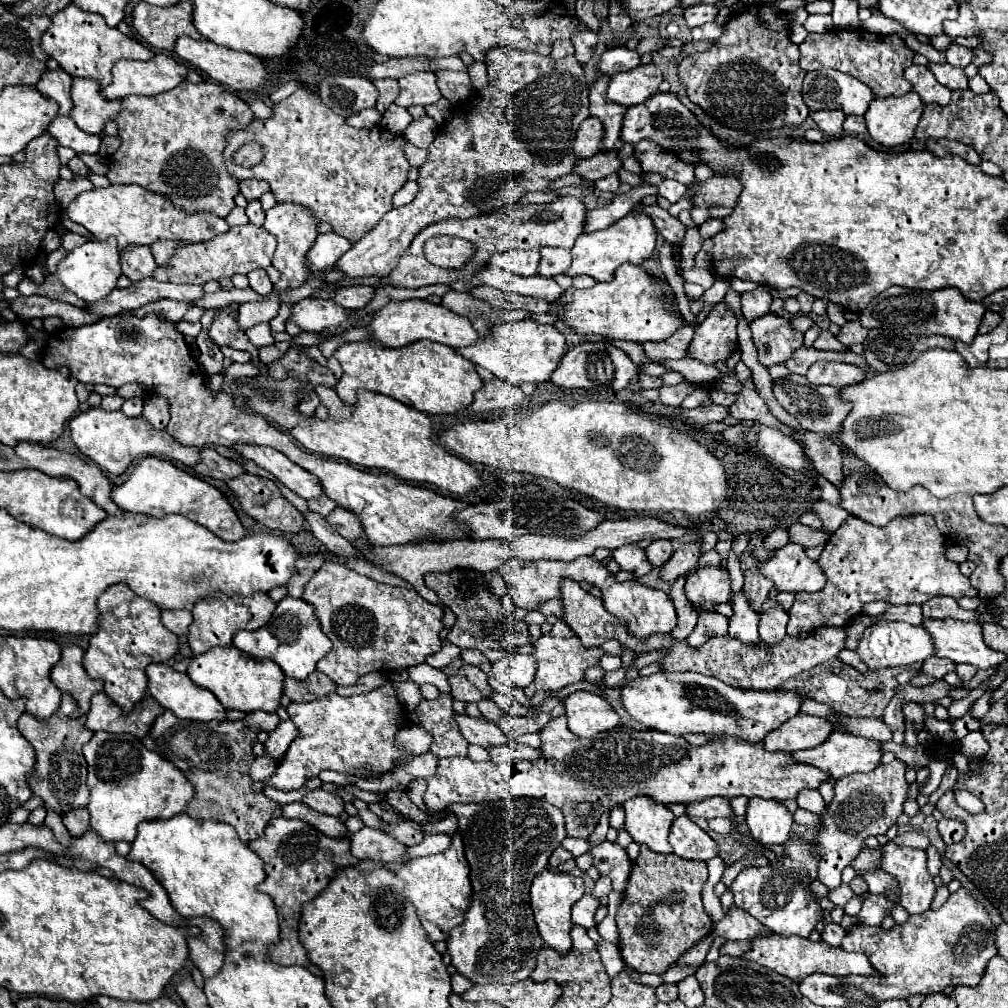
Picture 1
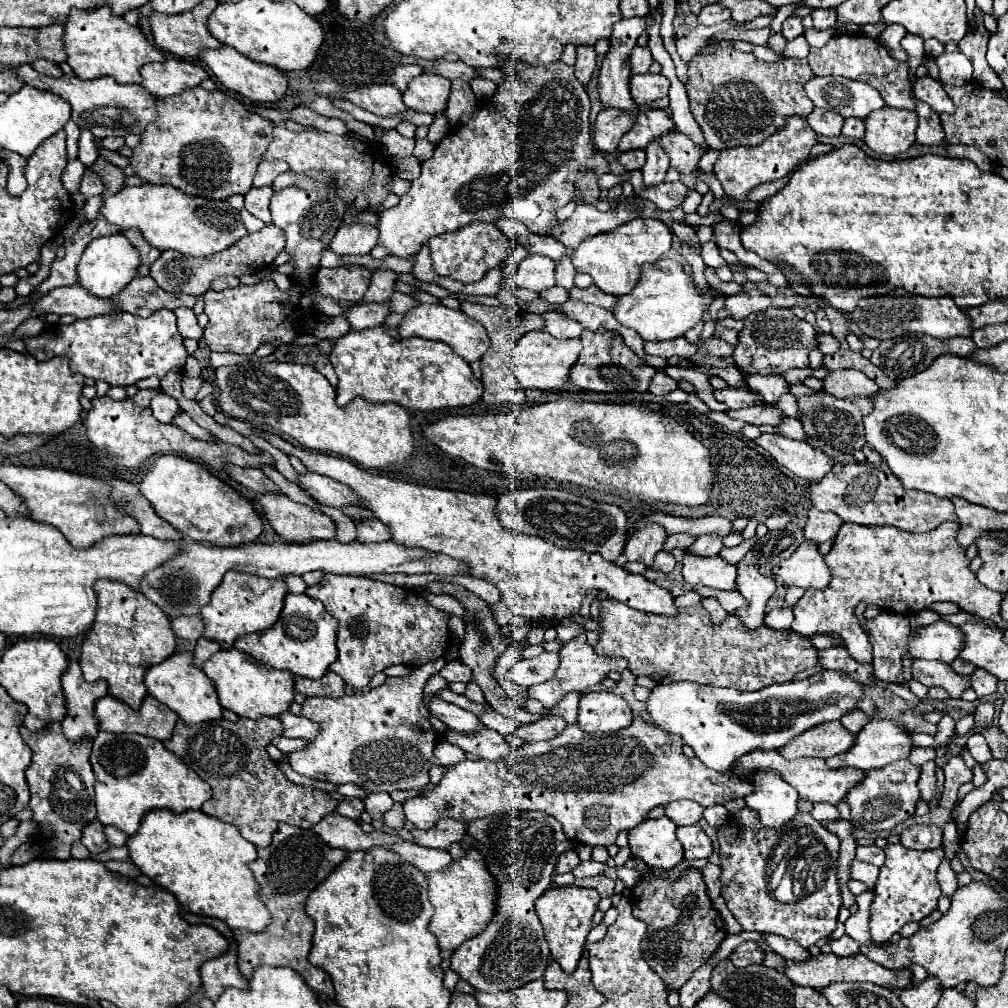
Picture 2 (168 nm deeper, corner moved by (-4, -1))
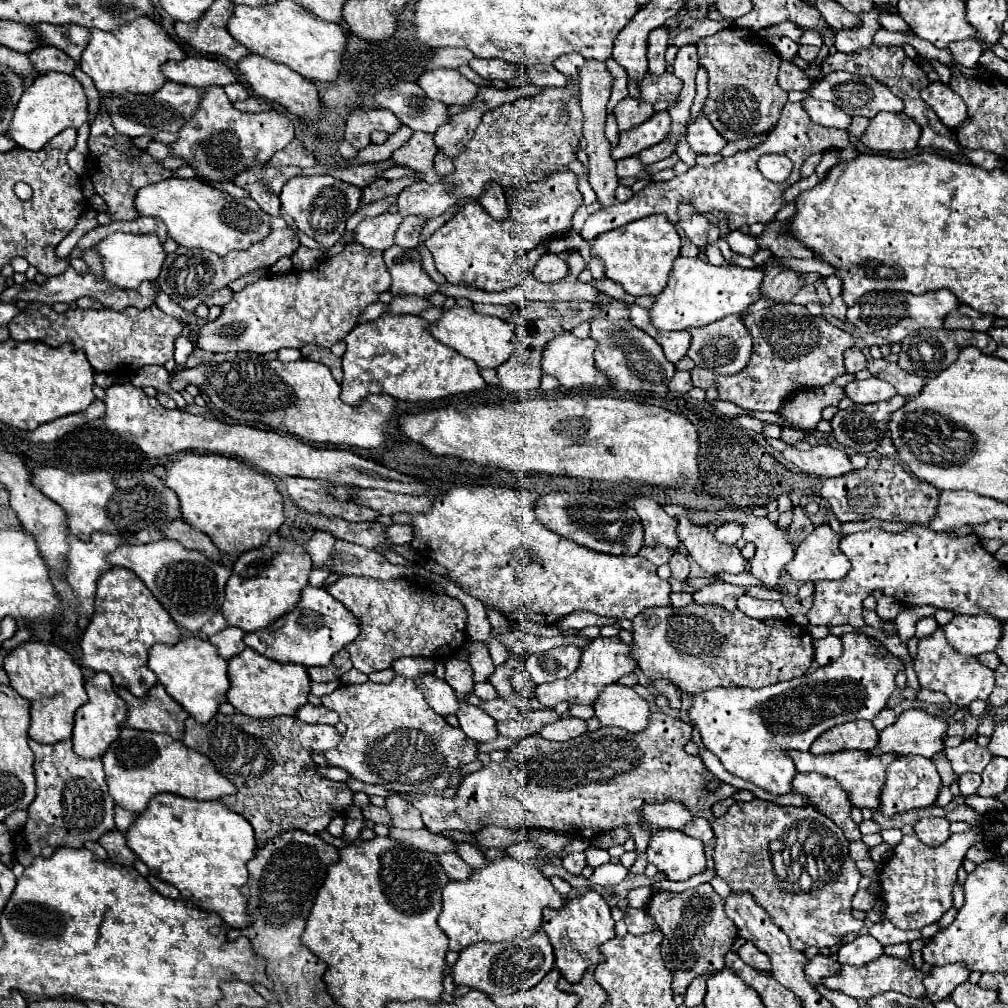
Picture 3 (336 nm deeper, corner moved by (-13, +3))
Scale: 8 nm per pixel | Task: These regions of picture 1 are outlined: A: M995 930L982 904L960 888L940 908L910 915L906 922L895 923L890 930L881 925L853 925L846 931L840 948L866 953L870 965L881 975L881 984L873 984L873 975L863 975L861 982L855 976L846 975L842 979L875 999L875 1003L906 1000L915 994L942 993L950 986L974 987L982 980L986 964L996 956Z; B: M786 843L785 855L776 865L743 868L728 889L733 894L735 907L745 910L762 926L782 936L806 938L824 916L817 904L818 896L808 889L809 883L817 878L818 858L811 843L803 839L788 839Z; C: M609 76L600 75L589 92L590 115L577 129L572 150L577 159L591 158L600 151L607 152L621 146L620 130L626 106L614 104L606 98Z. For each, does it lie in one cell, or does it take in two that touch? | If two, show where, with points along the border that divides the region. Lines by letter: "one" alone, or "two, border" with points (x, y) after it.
A: one
B: one
C: two, border (589, 115), (596, 117), (602, 125), (602, 150)

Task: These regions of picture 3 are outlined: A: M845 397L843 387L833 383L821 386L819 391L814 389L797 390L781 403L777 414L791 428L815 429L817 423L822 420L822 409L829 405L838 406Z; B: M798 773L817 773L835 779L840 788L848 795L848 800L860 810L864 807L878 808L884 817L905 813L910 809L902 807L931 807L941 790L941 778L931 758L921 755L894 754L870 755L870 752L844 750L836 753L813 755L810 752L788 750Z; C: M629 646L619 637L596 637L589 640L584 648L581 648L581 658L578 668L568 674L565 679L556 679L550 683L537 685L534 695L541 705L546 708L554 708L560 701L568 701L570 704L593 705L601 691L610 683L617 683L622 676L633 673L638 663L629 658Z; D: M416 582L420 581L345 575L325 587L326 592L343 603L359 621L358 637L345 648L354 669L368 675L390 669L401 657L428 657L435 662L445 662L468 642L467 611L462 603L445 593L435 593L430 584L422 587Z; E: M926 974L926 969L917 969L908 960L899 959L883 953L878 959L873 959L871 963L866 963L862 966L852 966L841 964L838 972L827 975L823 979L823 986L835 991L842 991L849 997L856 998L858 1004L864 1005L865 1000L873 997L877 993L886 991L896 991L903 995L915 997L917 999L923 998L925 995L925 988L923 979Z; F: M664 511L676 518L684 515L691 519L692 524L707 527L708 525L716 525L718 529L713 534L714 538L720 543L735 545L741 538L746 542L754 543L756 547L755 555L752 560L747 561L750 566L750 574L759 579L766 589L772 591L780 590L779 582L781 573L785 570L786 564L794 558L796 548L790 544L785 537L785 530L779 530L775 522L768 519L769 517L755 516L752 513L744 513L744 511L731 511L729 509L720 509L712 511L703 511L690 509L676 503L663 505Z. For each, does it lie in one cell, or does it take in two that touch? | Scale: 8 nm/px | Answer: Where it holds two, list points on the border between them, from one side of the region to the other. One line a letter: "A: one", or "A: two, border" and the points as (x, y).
A: one
B: two, border (897, 756), (887, 766), (884, 773), (884, 783), (878, 796), (878, 807)
C: one
D: one
E: one
F: two, border (718, 527), (723, 522), (735, 521), (741, 527), (743, 537)

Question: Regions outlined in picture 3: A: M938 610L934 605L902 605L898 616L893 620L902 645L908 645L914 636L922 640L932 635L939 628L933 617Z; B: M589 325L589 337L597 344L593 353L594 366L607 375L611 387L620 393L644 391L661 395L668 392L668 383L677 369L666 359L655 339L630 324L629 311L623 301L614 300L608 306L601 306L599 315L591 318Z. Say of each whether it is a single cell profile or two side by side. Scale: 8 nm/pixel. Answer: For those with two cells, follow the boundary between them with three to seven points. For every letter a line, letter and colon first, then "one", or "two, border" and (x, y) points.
A: two, border (932, 616), (923, 616), (915, 623), (915, 635)
B: one

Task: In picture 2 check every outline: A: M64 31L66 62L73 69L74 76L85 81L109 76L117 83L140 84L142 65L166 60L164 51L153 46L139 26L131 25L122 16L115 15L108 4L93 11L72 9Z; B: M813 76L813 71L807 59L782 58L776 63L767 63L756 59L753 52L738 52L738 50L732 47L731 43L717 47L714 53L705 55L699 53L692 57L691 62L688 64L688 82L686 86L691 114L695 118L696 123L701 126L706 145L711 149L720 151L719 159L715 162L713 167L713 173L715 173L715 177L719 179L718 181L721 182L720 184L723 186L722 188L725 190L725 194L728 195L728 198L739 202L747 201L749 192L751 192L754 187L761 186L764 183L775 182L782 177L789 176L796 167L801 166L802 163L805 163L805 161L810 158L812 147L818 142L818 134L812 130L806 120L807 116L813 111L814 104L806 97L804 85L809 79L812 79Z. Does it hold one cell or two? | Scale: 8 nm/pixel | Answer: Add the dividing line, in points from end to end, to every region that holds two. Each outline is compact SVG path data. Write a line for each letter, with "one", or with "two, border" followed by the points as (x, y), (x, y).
A: one
B: two, border (805, 118), (796, 114), (791, 115), (780, 128), (758, 144), (725, 147), (721, 152)

